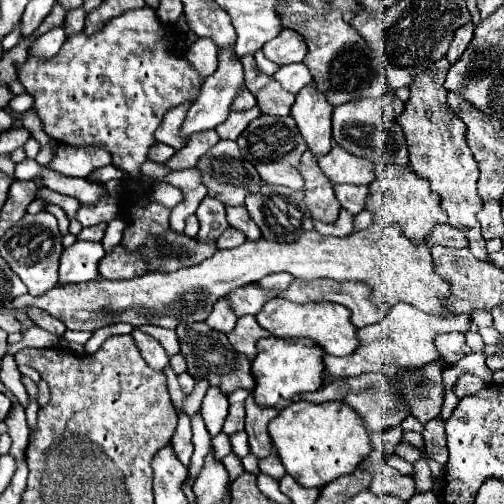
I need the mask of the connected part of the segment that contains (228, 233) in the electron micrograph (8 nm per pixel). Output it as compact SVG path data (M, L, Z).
M229 226L229 228L219 236L217 246L219 246L219 248L233 248L233 246L243 244L243 240L245 240L245 234L243 234L241 230L237 230L237 228L231 228L231 226Z

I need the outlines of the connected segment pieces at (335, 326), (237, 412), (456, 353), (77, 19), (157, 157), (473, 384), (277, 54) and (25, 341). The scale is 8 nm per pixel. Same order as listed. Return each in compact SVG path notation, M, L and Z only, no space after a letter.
M273 298L261 308L261 312L255 318L273 336L279 336L279 338L297 338L297 336L311 338L319 346L323 346L323 350L327 354L333 354L333 356L347 356L359 348L357 326L351 324L347 308L343 308L335 302L295 304L295 302L289 302L283 298Z
M235 390L229 394L229 416L225 420L223 432L225 434L233 434L243 430L243 422L245 422L245 398L247 398L247 390Z
M459 332L437 336L435 346L437 346L439 354L441 354L441 360L445 360L447 366L457 364L463 356L467 356L471 352L471 348L465 344L465 336L459 334Z
M75 8L75 10L69 10L67 12L67 18L65 18L65 34L67 38L73 36L73 34L79 34L83 30L83 24L85 22L85 12L83 8Z
M155 142L153 148L149 150L149 160L163 164L163 162L167 162L173 154L175 154L175 150L173 150L171 146L165 146L165 144L161 144L161 142Z
M463 374L459 380L457 380L457 384L455 384L455 394L459 396L459 398L465 398L465 396L471 396L471 394L477 394L479 390L483 390L487 384L481 380L481 378L477 378L477 376L473 376L473 374Z
M285 28L277 38L269 40L263 46L263 52L271 62L285 66L285 64L293 64L293 62L303 62L305 54L307 54L307 44L301 34Z
M33 325L25 333L23 333L23 339L17 344L9 344L7 346L7 354L15 354L17 350L21 348L33 347L33 348L51 348L59 345L60 337L39 328L37 325Z

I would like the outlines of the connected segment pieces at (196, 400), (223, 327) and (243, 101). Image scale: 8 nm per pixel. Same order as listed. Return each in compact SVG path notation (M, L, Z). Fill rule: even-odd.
M195 380L195 388L193 388L193 392L187 394L185 400L183 400L183 412L185 412L185 414L193 416L193 414L201 408L201 400L203 400L207 388L209 388L207 380Z
M219 300L219 304L215 304L213 312L207 316L207 326L209 328L215 328L217 332L223 332L223 334L229 334L233 328L235 328L235 322L237 322L237 316L233 316L227 300Z
M243 86L237 96L235 96L235 102L231 104L233 110L247 110L247 108L253 108L257 104L255 96Z

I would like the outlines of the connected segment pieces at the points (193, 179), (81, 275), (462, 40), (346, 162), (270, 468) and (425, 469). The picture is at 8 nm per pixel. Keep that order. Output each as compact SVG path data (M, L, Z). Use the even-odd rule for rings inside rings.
M197 168L177 170L169 172L163 182L179 188L183 192L181 204L171 210L171 228L177 232L183 232L185 228L185 218L197 210L201 200L207 196L207 188L201 184L201 173Z
M81 242L63 250L59 266L59 284L77 284L99 276L99 260L105 256L101 242Z
M467 22L463 28L457 28L457 30L455 30L455 38L453 38L453 42L451 42L451 48L449 48L449 52L445 54L449 62L455 62L455 60L465 52L465 48L469 46L469 42L471 42L471 38L473 38L473 30L475 30L473 22Z
M337 144L327 156L321 156L319 168L331 180L331 184L357 184L369 186L375 180L375 170L369 160L359 160L357 156L349 156Z
M273 452L273 454L269 454L267 458L259 460L259 468L261 468L263 474L267 474L267 476L271 476L271 478L275 478L275 480L281 480L281 478L285 476L285 468L283 468L281 458L277 456L277 452Z
M419 458L415 462L415 484L417 484L417 492L429 492L433 488L431 468L425 462L425 458Z

